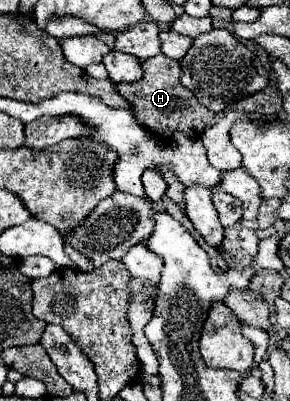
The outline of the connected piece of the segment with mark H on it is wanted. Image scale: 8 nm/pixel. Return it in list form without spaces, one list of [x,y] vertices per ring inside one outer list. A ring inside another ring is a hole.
[[[158,54],[142,62],[142,72],[144,74],[138,82],[116,84],[116,90],[126,100],[130,100],[136,112],[136,120],[162,138],[170,138],[174,132],[184,132],[190,138],[200,138],[200,134],[214,122],[214,114],[208,108],[202,108],[202,104],[194,100],[194,94],[188,88],[180,86],[180,64],[166,58],[164,54]]]

